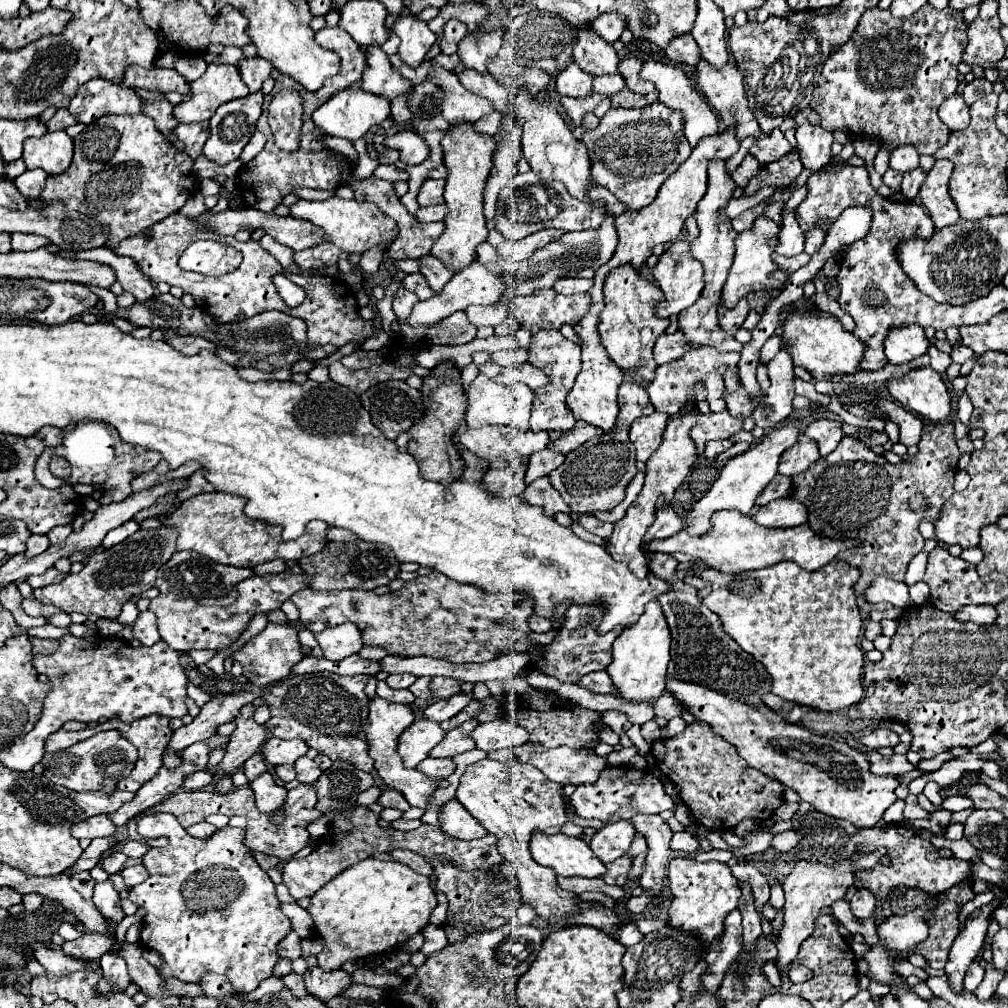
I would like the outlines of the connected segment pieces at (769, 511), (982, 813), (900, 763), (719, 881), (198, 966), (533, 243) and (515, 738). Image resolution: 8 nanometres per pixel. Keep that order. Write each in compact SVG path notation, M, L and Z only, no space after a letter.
M779 499L761 507L753 519L763 527L795 527L807 523L807 507L797 499Z
M975 809L975 811L969 815L967 823L965 823L965 837L975 835L975 833L977 833L983 825L987 825L987 823L999 825L999 823L1003 823L1003 821L1005 821L1005 817L1001 815L1001 811L995 811L995 809Z
M871 751L869 753L869 761L871 761L871 771L875 775L901 775L901 773L907 773L907 771L913 771L915 769L907 761L905 755L885 757L885 755L879 755L879 753Z
M685 857L673 859L669 863L669 889L673 893L673 901L669 907L667 925L685 933L695 933L695 937L705 943L705 951L709 951L713 939L721 939L725 915L737 909L737 901L741 897L737 879L731 875L729 865L719 861L697 863Z
M173 827L167 847L151 849L143 855L141 863L149 877L141 885L133 887L129 899L147 911L143 919L139 943L145 949L155 949L165 959L161 977L177 977L187 983L199 983L205 971L227 975L235 991L249 993L257 985L271 977L277 963L277 943L291 931L291 921L281 913L275 897L275 883L255 863L251 849L243 845L245 831L237 827L217 829L209 839L195 839L183 828Z
M545 229L545 231L537 231L533 235L527 235L521 241L505 241L503 245L497 247L497 251L501 253L503 259L521 261L521 259L529 259L529 255L533 255L535 249L545 247L547 243L551 243L553 239L559 239L561 235L563 235L563 231L559 231L559 229Z
M495 719L489 723L479 723L471 731L471 739L475 741L477 749L495 751L527 743L529 733L523 727L517 727L515 723L509 723L505 719Z

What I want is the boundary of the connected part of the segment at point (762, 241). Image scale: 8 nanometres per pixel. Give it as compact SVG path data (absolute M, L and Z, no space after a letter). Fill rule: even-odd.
M759 217L753 227L749 231L743 231L737 235L735 239L735 261L731 265L729 277L725 281L723 287L723 295L719 305L729 309L735 307L739 303L739 299L743 299L747 293L751 291L759 291L759 289L781 289L787 283L787 273L783 273L773 261L771 261L771 247L767 245L769 239L777 237L781 231L781 227L777 223L773 223L771 219Z

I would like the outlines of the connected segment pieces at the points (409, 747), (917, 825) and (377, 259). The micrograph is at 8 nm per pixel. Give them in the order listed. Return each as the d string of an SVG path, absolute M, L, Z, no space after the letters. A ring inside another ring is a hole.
M427 719L415 721L397 739L397 753L401 755L403 765L409 769L417 767L427 757L427 753L437 745L437 741L441 741L443 735L445 731L441 731L437 721Z
M937 809L937 811L929 813L927 819L916 819L910 821L910 823L915 829L927 829L927 831L931 831L933 835L943 835L943 831L945 831L947 825L949 825L949 819L951 819L951 811Z
M373 247L369 249L367 253L361 255L361 261L359 261L359 269L363 269L363 273L375 274L379 269L379 263L381 263L381 257L383 257L383 251L379 247Z

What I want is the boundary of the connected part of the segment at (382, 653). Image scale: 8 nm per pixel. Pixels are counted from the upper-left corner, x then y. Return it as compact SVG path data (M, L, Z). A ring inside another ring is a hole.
M380 646L363 647L357 654L365 659L373 659L374 661L380 661L387 656L385 649Z

